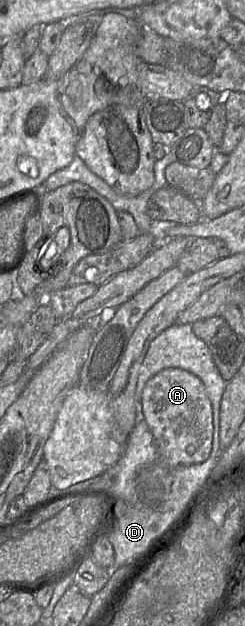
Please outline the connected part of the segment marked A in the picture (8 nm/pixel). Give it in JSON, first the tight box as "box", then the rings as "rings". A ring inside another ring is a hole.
{"box":[137,368,213,503],"rings":[[[166,368],[151,377],[144,386],[140,402],[141,415],[155,440],[158,462],[141,468],[137,482],[145,501],[159,503],[169,490],[169,471],[209,458],[213,446],[212,405],[201,379],[180,368]]]}

